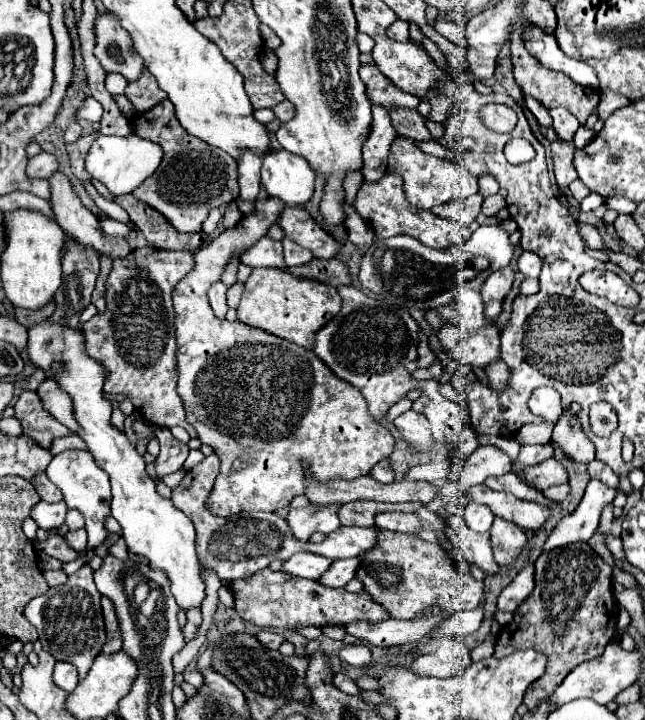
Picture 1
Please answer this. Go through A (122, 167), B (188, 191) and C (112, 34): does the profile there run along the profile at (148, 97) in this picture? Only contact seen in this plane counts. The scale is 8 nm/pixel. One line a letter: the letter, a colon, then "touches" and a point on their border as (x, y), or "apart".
A: apart
B: touches (151, 108)
C: touches (137, 77)

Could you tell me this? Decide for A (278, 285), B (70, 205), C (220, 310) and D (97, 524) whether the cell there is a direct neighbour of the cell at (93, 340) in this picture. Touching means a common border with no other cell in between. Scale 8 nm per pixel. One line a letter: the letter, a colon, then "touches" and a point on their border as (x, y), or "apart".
A: apart
B: touches (124, 256)
C: apart
D: apart

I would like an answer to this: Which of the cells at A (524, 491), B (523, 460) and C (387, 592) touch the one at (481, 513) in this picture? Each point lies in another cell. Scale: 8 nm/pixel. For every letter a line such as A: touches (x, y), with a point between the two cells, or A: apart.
A: apart
B: apart
C: apart

